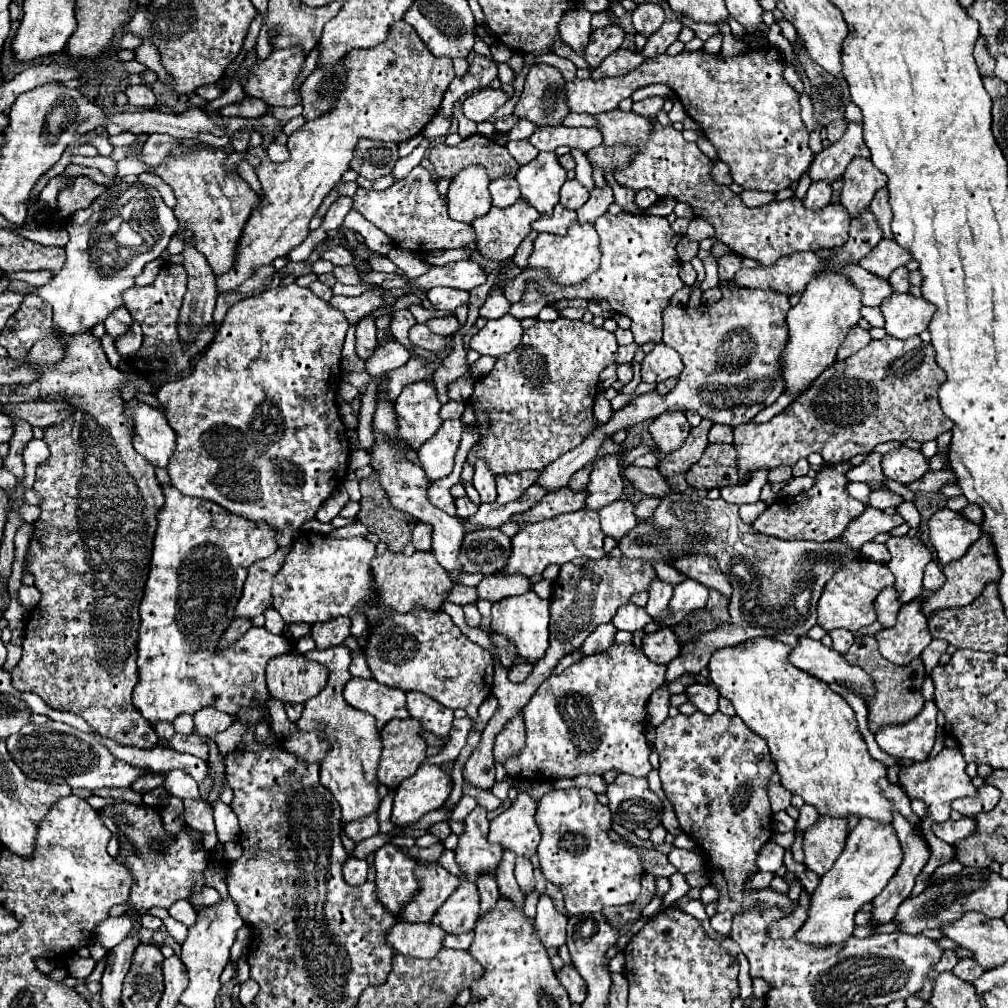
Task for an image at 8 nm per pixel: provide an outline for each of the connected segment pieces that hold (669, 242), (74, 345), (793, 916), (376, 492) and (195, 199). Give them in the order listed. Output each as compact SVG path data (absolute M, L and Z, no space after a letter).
M606 213L594 223L594 227L596 233L600 235L602 261L600 261L600 269L592 273L586 279L586 283L574 287L560 287L549 281L548 273L545 271L524 269L514 281L510 281L510 285L506 285L504 289L506 299L510 303L520 301L530 281L546 297L548 305L560 299L576 299L576 297L606 299L616 313L632 319L630 331L634 333L634 341L638 345L662 343L662 311L670 305L672 295L684 287L682 279L678 277L680 259L676 255L676 243L680 241L680 235L672 231L666 217L654 217L654 215Z
M78 333L78 337L70 337L70 341L66 341L66 357L62 359L62 365L30 365L30 367L34 367L40 375L36 381L32 381L28 385L16 385L12 389L16 399L18 401L70 401L70 405L74 405L74 413L62 425L52 425L50 429L44 429L44 441L50 449L50 457L38 465L36 481L34 481L34 491L42 497L38 503L42 513L40 513L38 521L34 523L34 533L32 533L30 547L26 553L26 571L34 575L34 579L36 579L34 585L42 593L42 599L36 605L34 615L30 615L26 621L22 659L10 671L12 685L16 691L32 691L32 693L40 695L52 709L68 711L68 713L76 713L76 715L84 717L88 721L88 725L104 737L110 737L122 745L150 749L150 747L158 745L158 735L156 735L154 727L134 709L130 695L138 681L138 669L136 669L138 667L136 665L136 637L138 637L138 627L140 627L138 607L140 607L140 601L144 595L144 585L146 585L148 571L150 571L152 539L154 539L154 531L156 531L156 513L164 505L162 487L154 477L154 467L142 455L138 455L136 449L132 447L132 425L122 415L124 401L120 397L120 391L116 391L118 387L122 387L122 373L108 363L108 359L102 351L100 339L94 333Z
M802 889L802 895L800 895L800 903L798 903L798 907L796 907L796 911L794 913L790 913L790 915L786 915L786 917L782 917L782 919L778 919L778 921L774 921L774 925L770 925L770 929L768 929L768 937L772 937L772 939L790 939L790 937L794 937L794 933L802 927L802 923L806 921L806 909L808 909L808 901L810 901L810 897L806 895L806 891Z
M372 473L360 481L360 513L358 521L368 527L370 533L378 535L382 543L394 553L400 553L412 537L412 529L416 525L414 517L408 513L396 511L378 483L378 475Z
M198 149L198 151L194 151L194 155L188 155L186 159L166 161L158 169L154 169L154 173L160 175L172 187L172 191L176 195L176 207L173 211L178 219L178 231L188 229L194 233L194 245L208 259L216 277L234 269L234 253L236 253L238 239L242 235L242 229L244 229L246 221L250 219L252 209L256 209L258 203L260 203L260 197L250 189L250 185L244 179L228 177L224 173L224 159L226 159L226 153L222 153L222 151Z

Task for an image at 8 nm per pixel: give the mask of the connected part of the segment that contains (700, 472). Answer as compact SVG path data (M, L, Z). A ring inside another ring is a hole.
M710 443L702 459L686 473L686 483L694 489L722 489L746 481L748 477L740 477L734 445L724 443Z

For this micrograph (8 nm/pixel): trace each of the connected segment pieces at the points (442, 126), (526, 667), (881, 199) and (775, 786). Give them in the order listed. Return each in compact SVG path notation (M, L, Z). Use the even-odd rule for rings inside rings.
M434 115L432 121L430 121L430 125L426 125L426 129L422 131L422 135L424 135L426 139L444 137L444 135L448 135L450 123L452 123L452 117L446 117L446 115Z
M520 663L520 665L514 665L510 671L508 671L508 679L512 683L522 683L532 671L532 665L530 663Z
M880 189L876 195L874 195L874 201L870 203L870 211L874 213L882 233L884 233L884 239L892 239L892 231L890 231L890 221L892 221L892 209L888 205L888 189Z
M772 773L772 777L770 777L768 797L770 797L770 803L772 803L772 811L774 811L774 813L784 811L786 807L790 807L790 797L792 797L792 795L780 785L778 773Z

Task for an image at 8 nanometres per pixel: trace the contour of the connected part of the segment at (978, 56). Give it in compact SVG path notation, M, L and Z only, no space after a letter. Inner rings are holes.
M978 37L976 41L976 49L974 49L974 59L976 59L976 65L978 65L978 71L982 77L988 77L992 71L994 71L994 59L988 55L986 47L984 47L984 41L982 37Z

